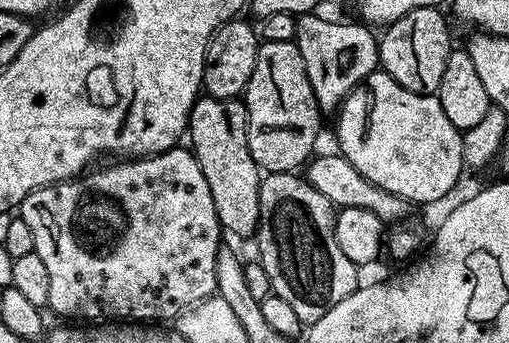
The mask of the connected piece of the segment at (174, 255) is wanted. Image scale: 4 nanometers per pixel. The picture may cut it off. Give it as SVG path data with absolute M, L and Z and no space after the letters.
M175 148L165 150L162 154L152 154L148 158L131 158L115 162L118 162L115 166L106 166L103 170L91 169L79 177L70 179L69 182L55 182L49 186L42 186L22 201L20 217L24 220L24 224L28 224L28 228L32 228L34 253L40 256L40 260L44 260L52 283L52 288L48 288L49 309L54 309L62 317L59 319L85 320L90 324L97 323L99 320L162 324L165 323L162 322L165 318L177 319L178 315L183 314L188 308L200 304L206 298L213 298L216 294L216 256L223 245L224 231L216 216L212 188L208 188L208 180L204 180L204 172L200 172L200 164L193 150L189 148Z

